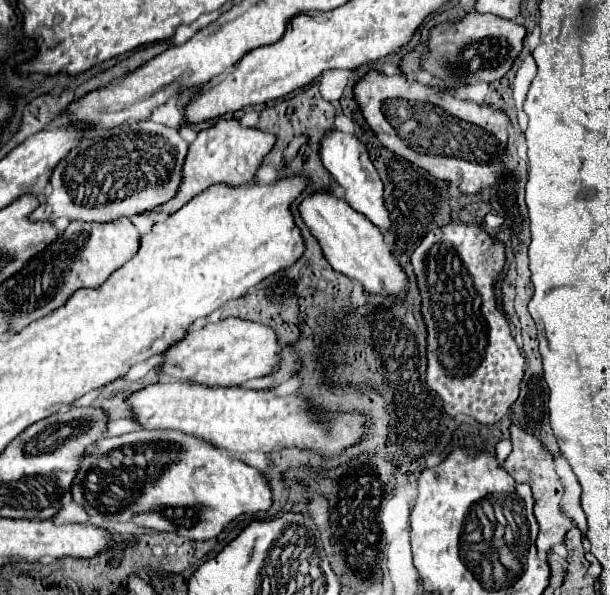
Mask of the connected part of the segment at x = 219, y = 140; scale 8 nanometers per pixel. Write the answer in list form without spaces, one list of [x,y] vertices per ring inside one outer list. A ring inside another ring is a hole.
[[[219,120],[215,126],[201,130],[197,138],[189,144],[189,154],[185,156],[185,166],[181,170],[183,180],[177,194],[165,206],[147,210],[143,216],[153,216],[159,212],[173,214],[185,202],[189,202],[193,196],[197,196],[199,192],[207,190],[213,184],[239,186],[251,182],[257,168],[261,166],[263,156],[273,148],[273,144],[275,144],[275,136],[269,132],[261,132],[257,128],[243,128],[237,120]]]

